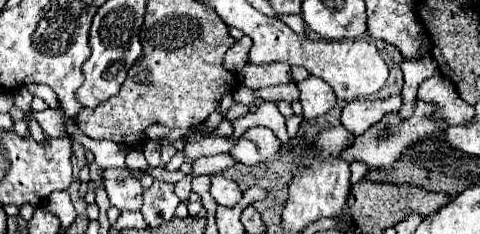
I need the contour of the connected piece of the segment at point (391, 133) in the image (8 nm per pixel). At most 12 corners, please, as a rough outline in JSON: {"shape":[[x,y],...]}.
{"shape":[[418,101],[356,137],[342,157],[390,167],[420,137],[434,133],[432,103]]}

